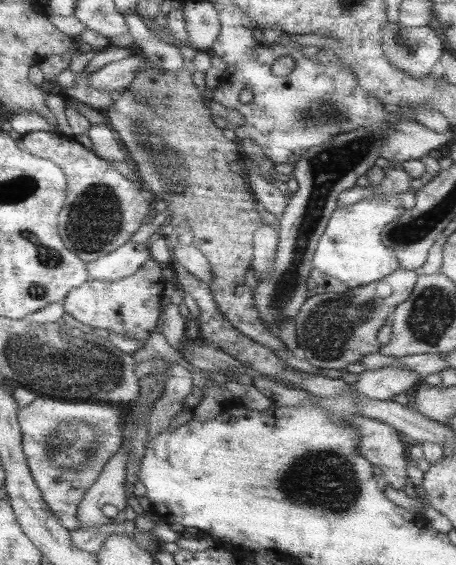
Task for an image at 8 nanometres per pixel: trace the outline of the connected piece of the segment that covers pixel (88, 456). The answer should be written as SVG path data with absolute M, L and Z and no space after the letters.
M37 397L31 404L19 409L18 423L22 432L22 449L26 456L35 484L42 492L43 500L68 531L80 528L78 506L85 492L93 486L107 461L122 445L123 420L121 410L107 404L80 402L67 398Z

